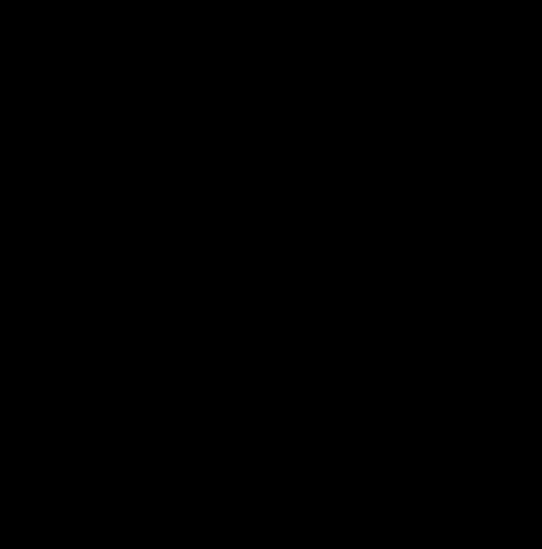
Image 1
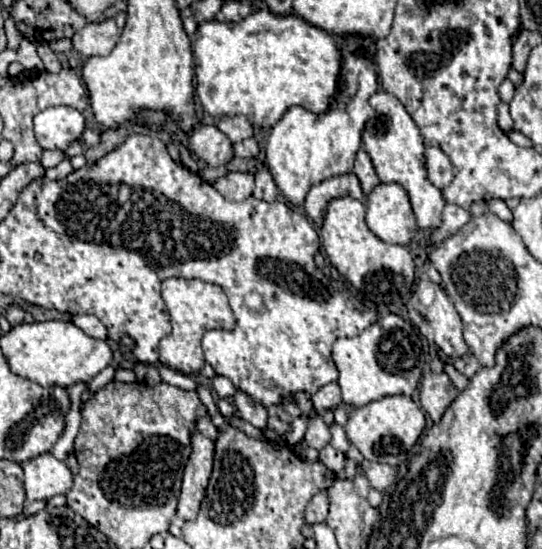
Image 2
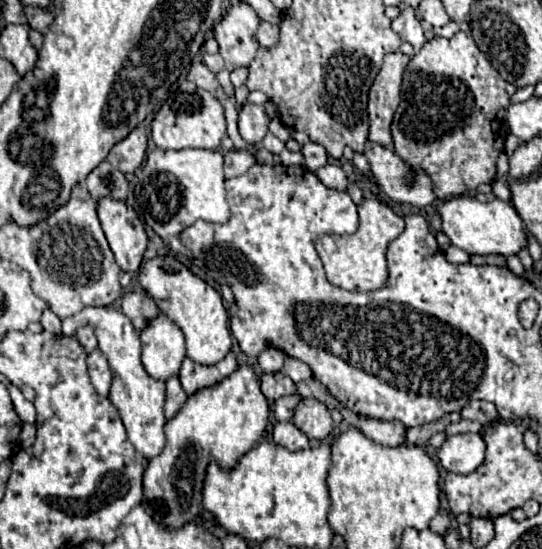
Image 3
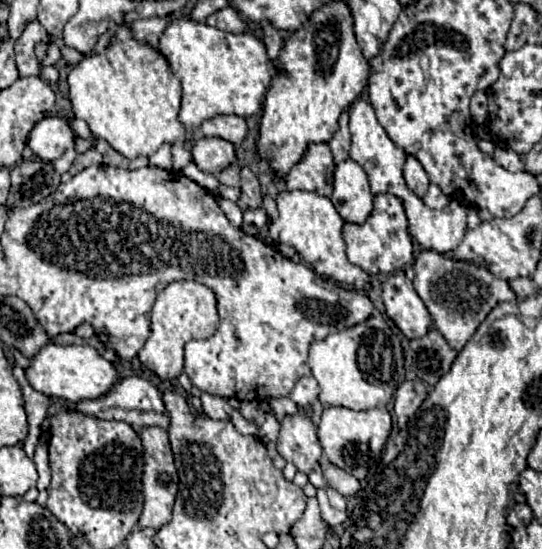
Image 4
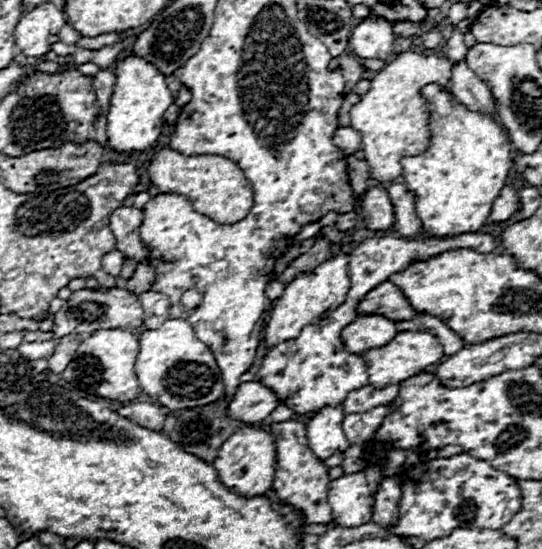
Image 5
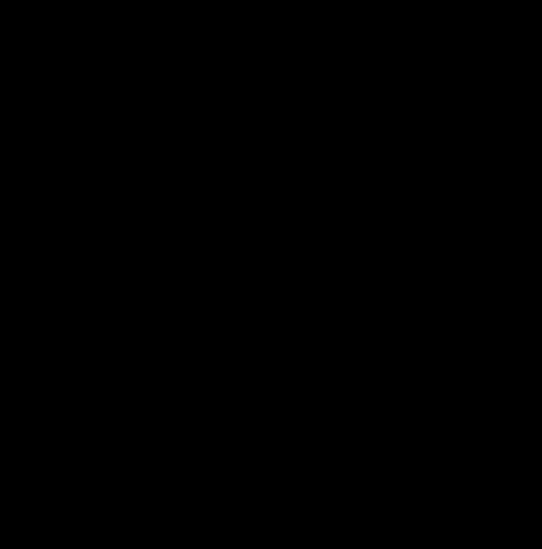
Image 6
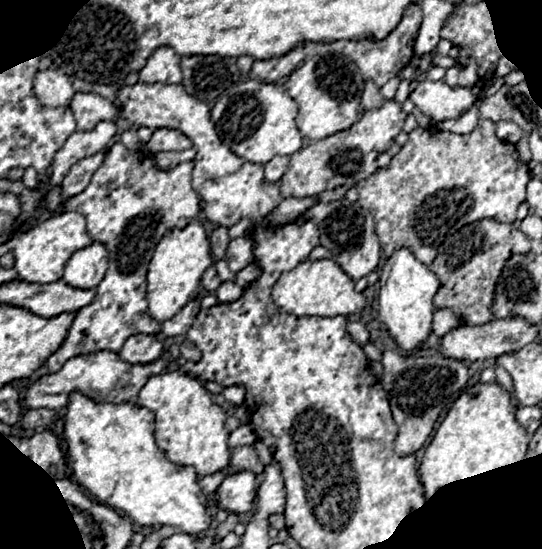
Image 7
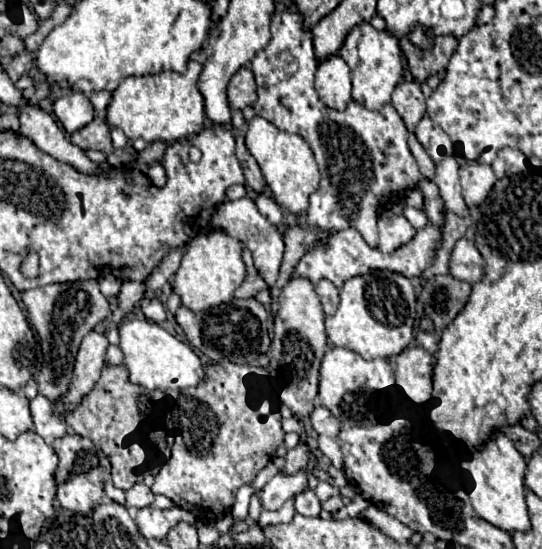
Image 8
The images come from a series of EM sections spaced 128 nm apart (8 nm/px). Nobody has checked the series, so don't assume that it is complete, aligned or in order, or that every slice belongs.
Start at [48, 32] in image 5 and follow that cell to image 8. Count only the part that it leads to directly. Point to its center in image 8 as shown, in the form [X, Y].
[2, 411]

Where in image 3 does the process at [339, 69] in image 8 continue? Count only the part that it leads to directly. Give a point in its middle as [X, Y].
[162, 349]

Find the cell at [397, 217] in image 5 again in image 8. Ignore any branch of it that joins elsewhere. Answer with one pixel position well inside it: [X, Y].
[244, 33]

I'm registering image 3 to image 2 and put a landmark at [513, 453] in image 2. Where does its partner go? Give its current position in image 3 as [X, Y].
[60, 80]

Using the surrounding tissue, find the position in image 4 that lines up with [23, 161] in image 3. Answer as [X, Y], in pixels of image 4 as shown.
[518, 378]

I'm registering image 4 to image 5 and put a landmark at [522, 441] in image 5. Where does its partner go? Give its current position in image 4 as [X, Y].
[470, 32]

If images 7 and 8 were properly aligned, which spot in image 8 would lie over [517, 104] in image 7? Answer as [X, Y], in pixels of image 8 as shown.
[253, 547]

